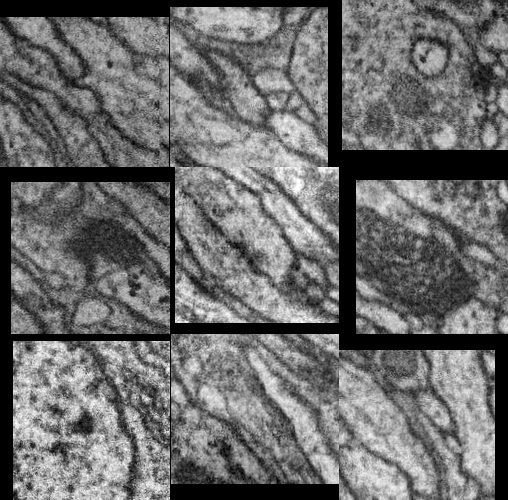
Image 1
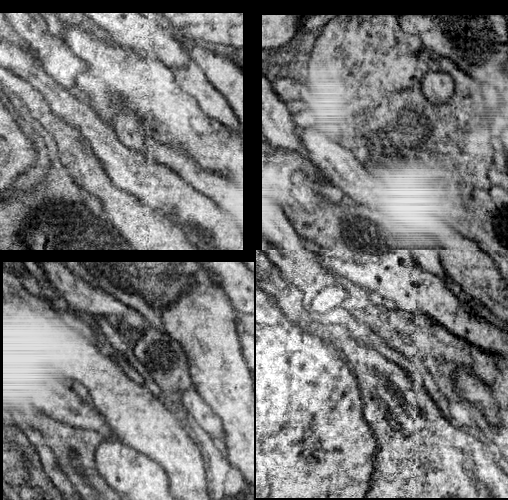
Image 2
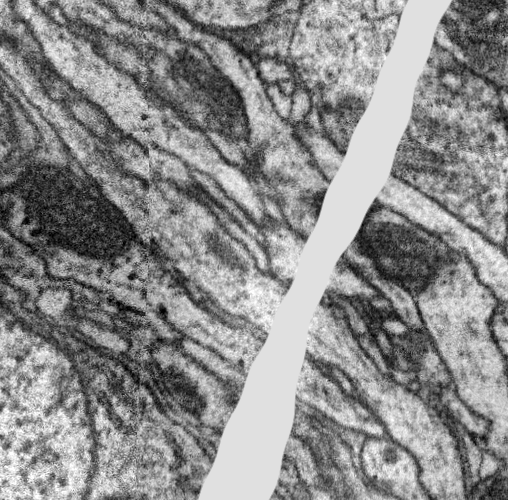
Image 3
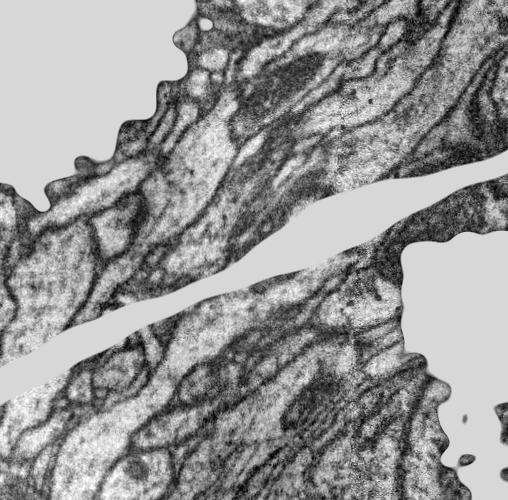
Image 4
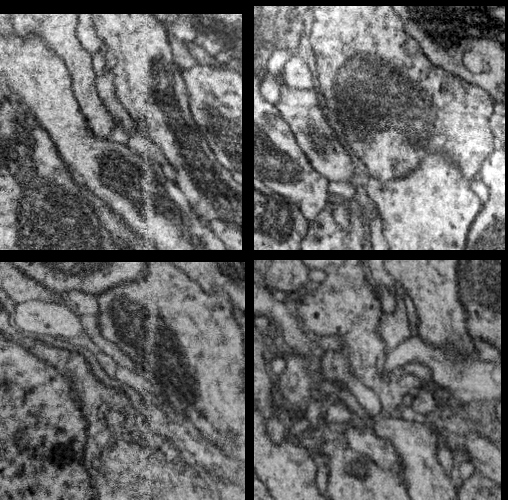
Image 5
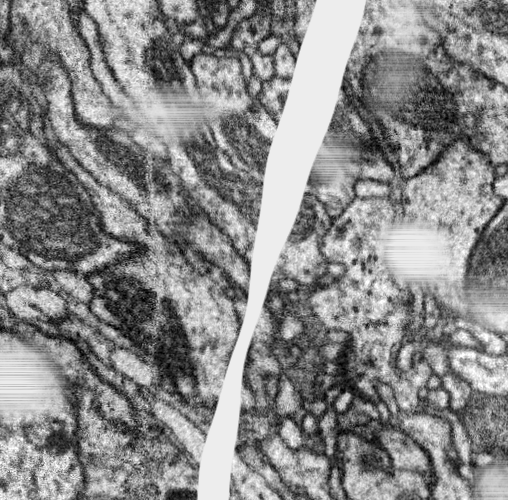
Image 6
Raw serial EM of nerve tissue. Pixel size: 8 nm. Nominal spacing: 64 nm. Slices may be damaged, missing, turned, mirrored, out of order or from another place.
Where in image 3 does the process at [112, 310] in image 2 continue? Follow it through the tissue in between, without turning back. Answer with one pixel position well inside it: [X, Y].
[292, 259]

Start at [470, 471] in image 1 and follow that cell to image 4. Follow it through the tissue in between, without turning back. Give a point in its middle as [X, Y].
[48, 286]

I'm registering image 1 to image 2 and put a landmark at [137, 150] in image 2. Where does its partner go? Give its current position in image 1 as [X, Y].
[147, 154]

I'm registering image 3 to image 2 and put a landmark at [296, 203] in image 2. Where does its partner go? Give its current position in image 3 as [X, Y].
[273, 183]

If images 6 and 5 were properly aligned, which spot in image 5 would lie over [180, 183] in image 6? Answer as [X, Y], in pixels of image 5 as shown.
[177, 199]

